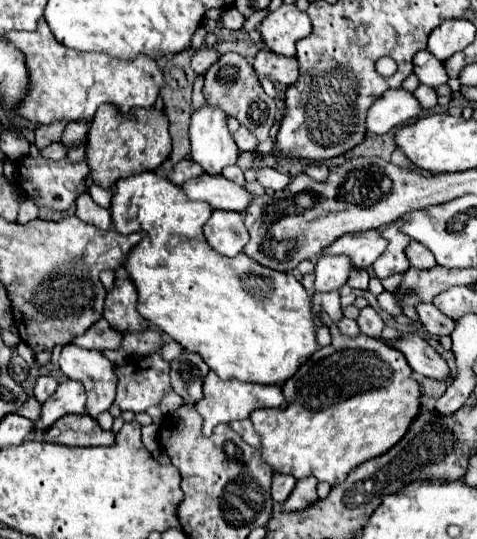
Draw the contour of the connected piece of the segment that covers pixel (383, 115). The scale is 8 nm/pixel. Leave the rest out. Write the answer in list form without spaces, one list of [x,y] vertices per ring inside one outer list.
[[[392,89],[376,99],[368,109],[366,131],[374,135],[384,135],[394,127],[418,117],[420,113],[422,109],[412,93],[404,89]]]

